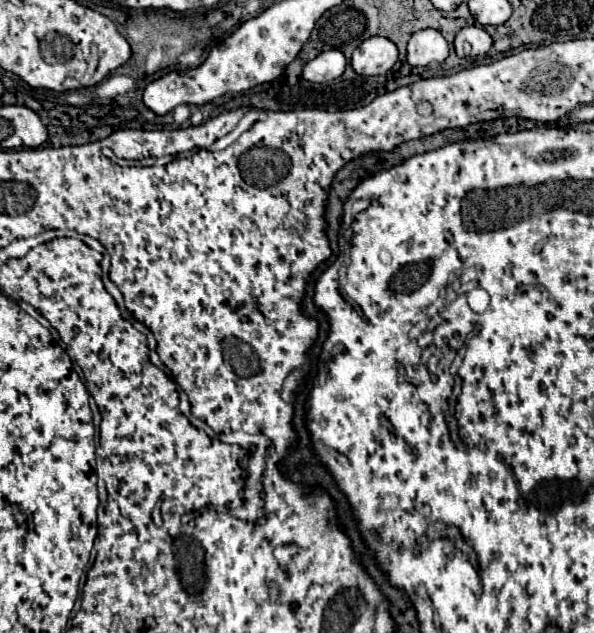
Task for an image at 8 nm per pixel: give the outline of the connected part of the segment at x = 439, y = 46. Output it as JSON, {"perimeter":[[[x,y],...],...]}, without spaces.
{"perimeter":[[[419,30],[407,44],[407,60],[413,66],[427,66],[431,62],[443,62],[449,56],[449,44],[439,30]]]}

